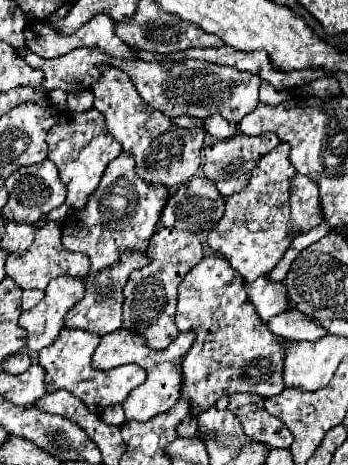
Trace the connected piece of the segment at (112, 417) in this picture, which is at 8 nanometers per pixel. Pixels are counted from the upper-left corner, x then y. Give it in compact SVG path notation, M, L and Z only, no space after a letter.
M112 405L112 407L104 409L104 413L100 417L106 421L106 425L122 425L124 423L122 405Z

